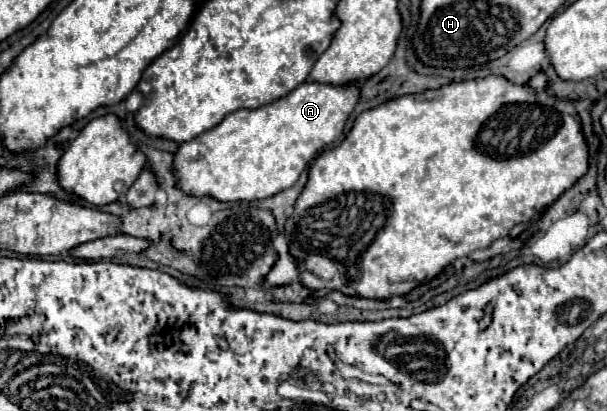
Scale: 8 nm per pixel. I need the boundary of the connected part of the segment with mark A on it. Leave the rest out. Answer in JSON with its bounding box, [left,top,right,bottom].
[175,81,361,201]

